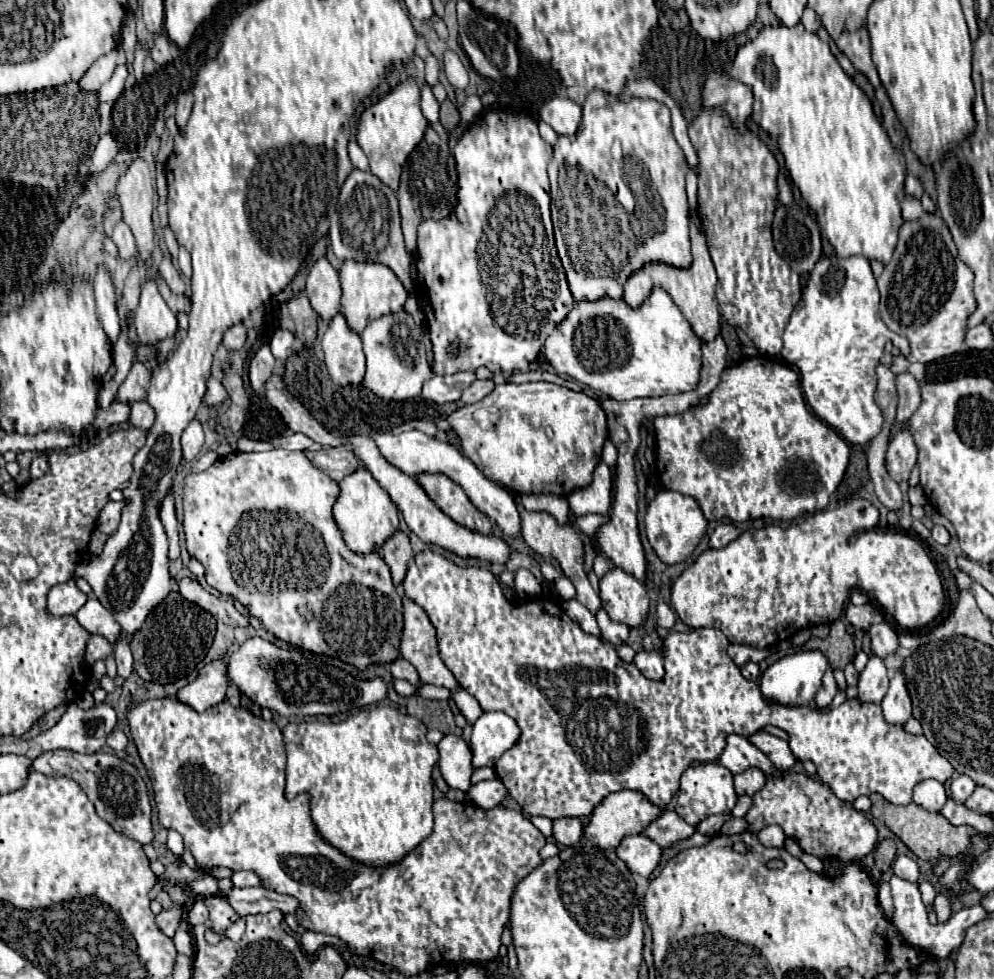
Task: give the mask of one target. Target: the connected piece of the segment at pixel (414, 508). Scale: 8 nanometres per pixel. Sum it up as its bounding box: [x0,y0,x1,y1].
[347,437,511,563]

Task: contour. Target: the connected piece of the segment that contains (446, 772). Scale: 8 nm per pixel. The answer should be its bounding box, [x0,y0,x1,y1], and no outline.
[439,735,473,793]

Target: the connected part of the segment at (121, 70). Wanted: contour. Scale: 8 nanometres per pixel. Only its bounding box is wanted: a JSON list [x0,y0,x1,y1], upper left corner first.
[97,65,128,123]

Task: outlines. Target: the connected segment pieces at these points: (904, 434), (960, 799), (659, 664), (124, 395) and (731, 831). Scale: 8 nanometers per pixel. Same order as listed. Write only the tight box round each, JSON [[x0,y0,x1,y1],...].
[[885,429,917,483],[951,775,975,803],[635,651,665,681],[117,361,151,401],[721,817,749,835]]

